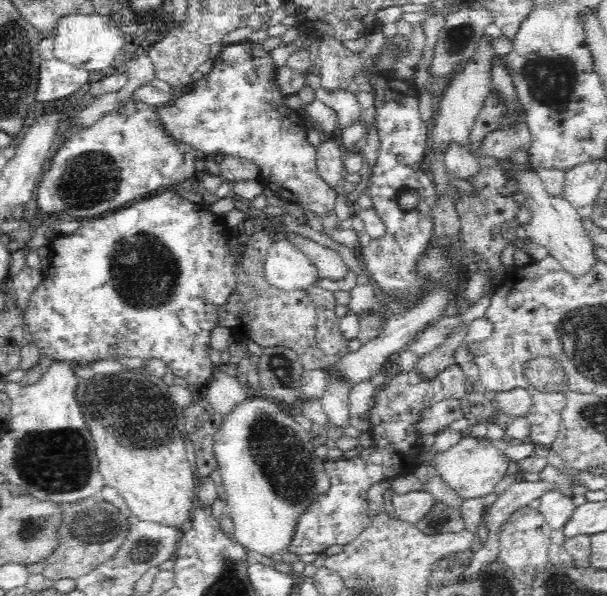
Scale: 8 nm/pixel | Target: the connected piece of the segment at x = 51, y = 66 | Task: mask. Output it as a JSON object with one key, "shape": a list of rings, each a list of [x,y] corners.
{"shape":[[[42,35],[39,40],[41,63],[37,78],[36,100],[52,102],[64,99],[89,83],[90,70],[62,62],[53,53],[53,37]]]}

